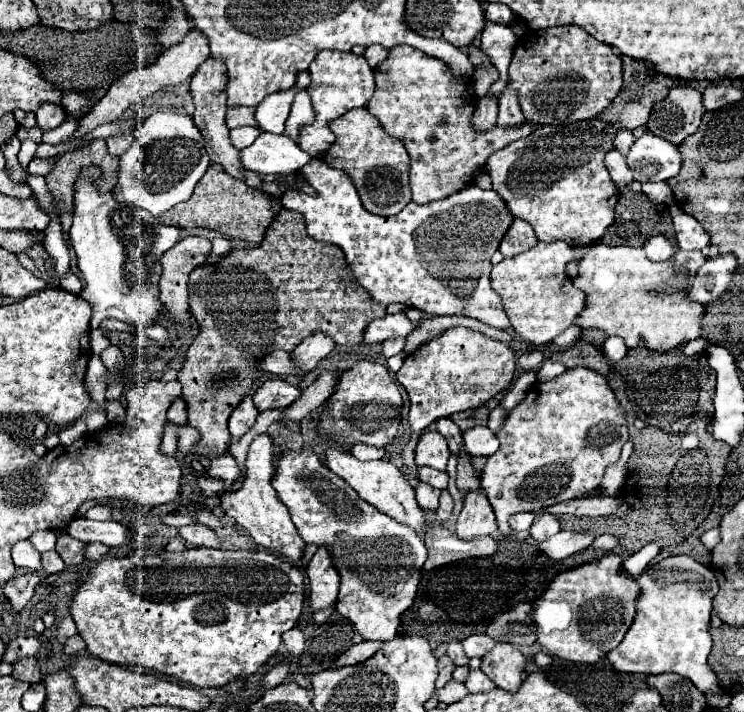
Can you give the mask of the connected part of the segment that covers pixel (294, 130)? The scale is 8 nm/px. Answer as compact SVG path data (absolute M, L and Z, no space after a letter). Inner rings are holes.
M300 91L294 99L294 105L292 105L292 111L290 111L290 117L286 121L286 131L284 135L292 137L292 139L298 139L298 133L300 133L300 127L302 125L310 125L314 121L314 109L312 109L312 103L310 103L310 97L306 91Z

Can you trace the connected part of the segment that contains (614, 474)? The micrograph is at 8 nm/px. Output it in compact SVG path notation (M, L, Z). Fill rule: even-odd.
M627 441L622 448L621 457L618 463L611 465L606 469L606 475L602 479L602 493L608 493L608 495L619 495L626 483L627 473L625 471L625 465L633 452L633 443Z

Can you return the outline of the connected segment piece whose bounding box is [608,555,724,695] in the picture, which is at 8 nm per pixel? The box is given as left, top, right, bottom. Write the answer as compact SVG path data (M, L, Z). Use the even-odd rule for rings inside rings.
M674 555L662 559L654 569L648 569L636 581L642 589L636 603L636 619L622 643L608 653L608 661L624 673L678 673L688 677L704 695L724 695L716 673L706 663L712 647L712 637L708 633L712 599L718 593L714 571L688 555ZM668 573L672 573L672 581L666 581L664 575ZM686 575L690 575L690 579L686 579Z

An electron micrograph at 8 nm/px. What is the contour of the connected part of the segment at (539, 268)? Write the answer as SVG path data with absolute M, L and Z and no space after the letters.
M538 241L526 253L504 259L492 267L492 289L502 297L504 311L514 331L528 343L544 345L564 333L584 309L584 293L574 289L566 275L566 263L574 261L574 249L566 241Z

